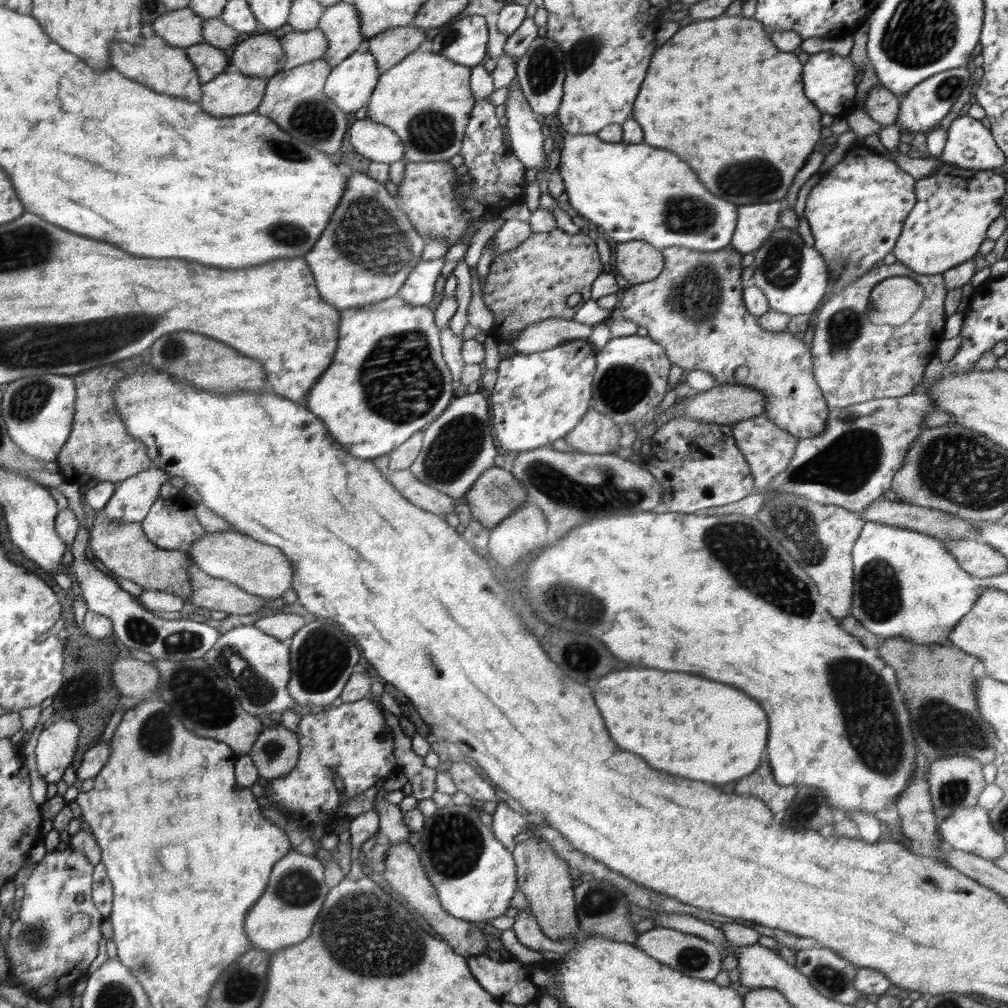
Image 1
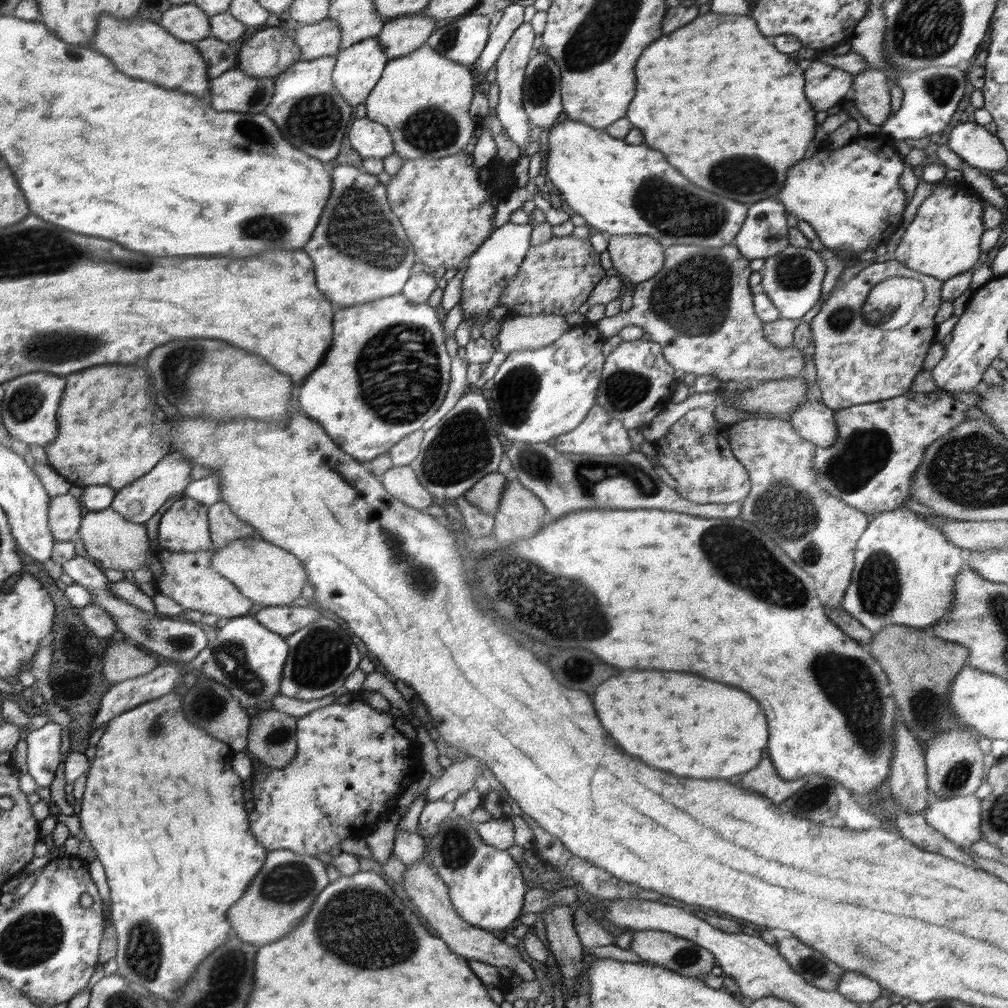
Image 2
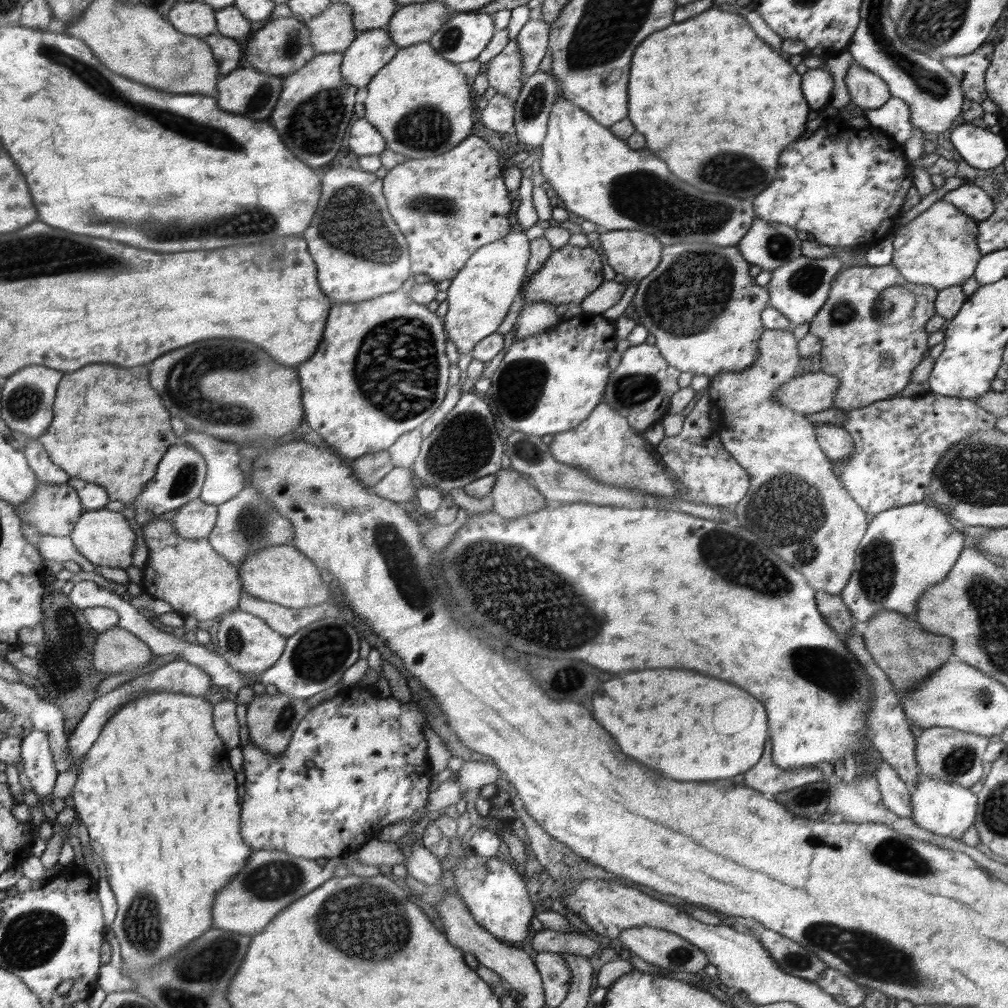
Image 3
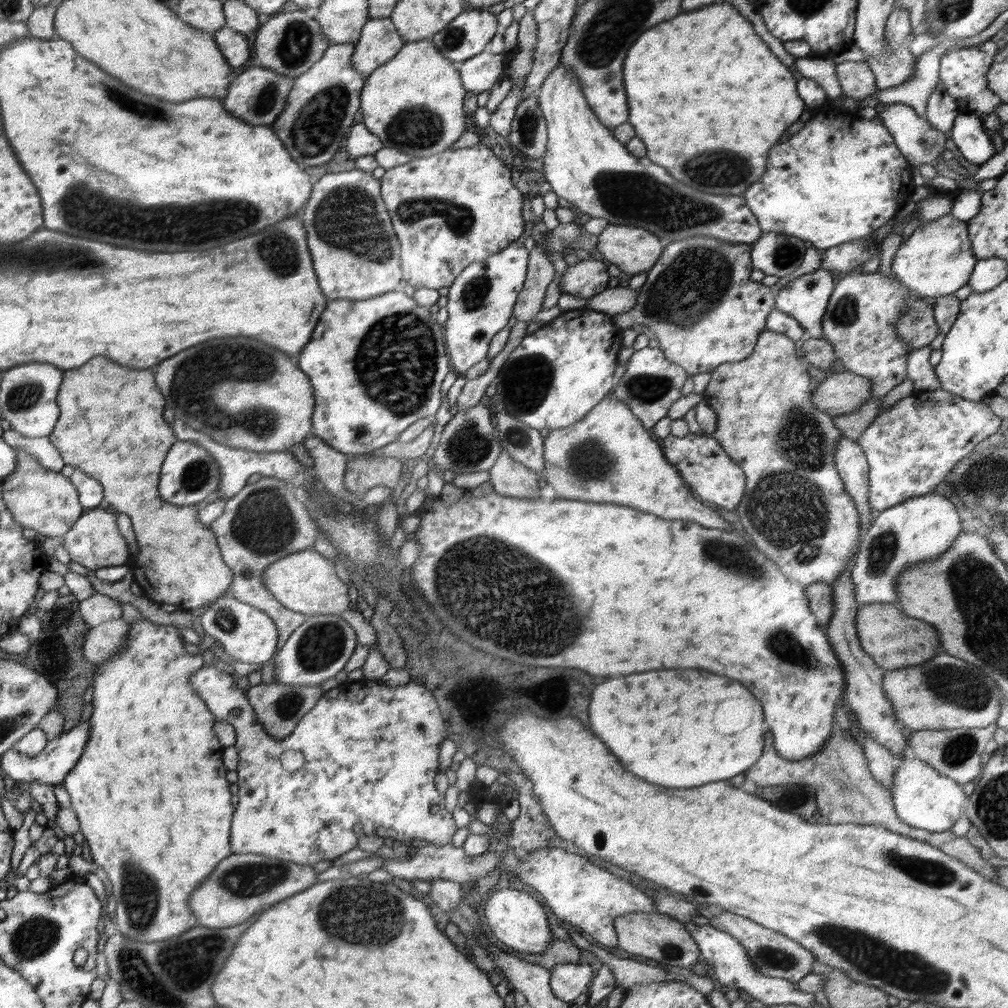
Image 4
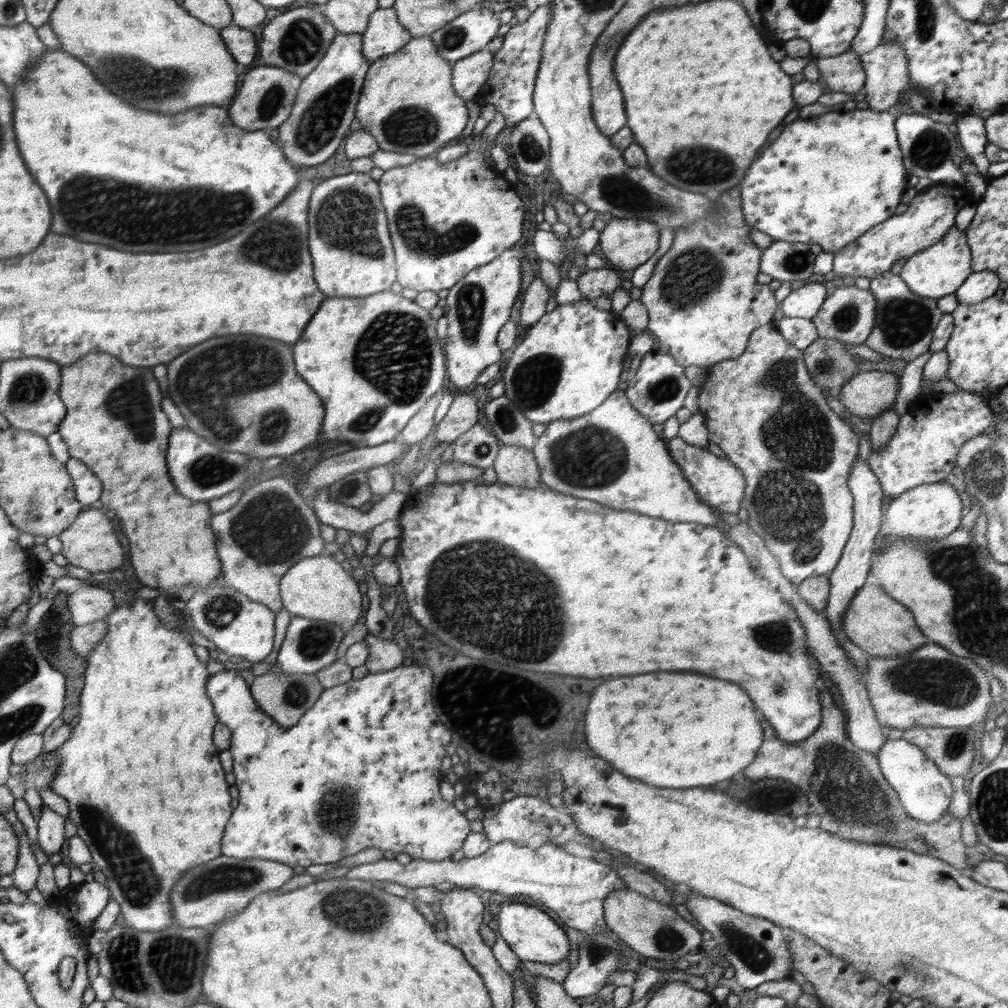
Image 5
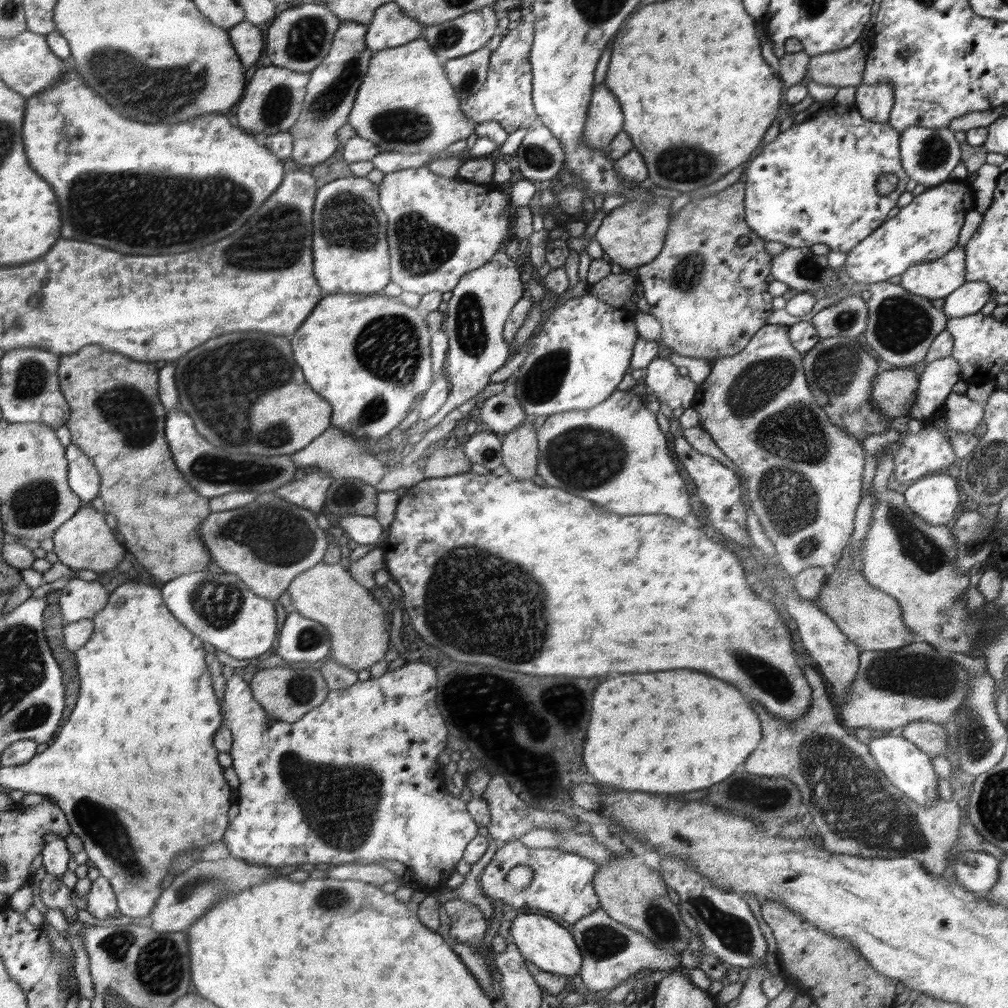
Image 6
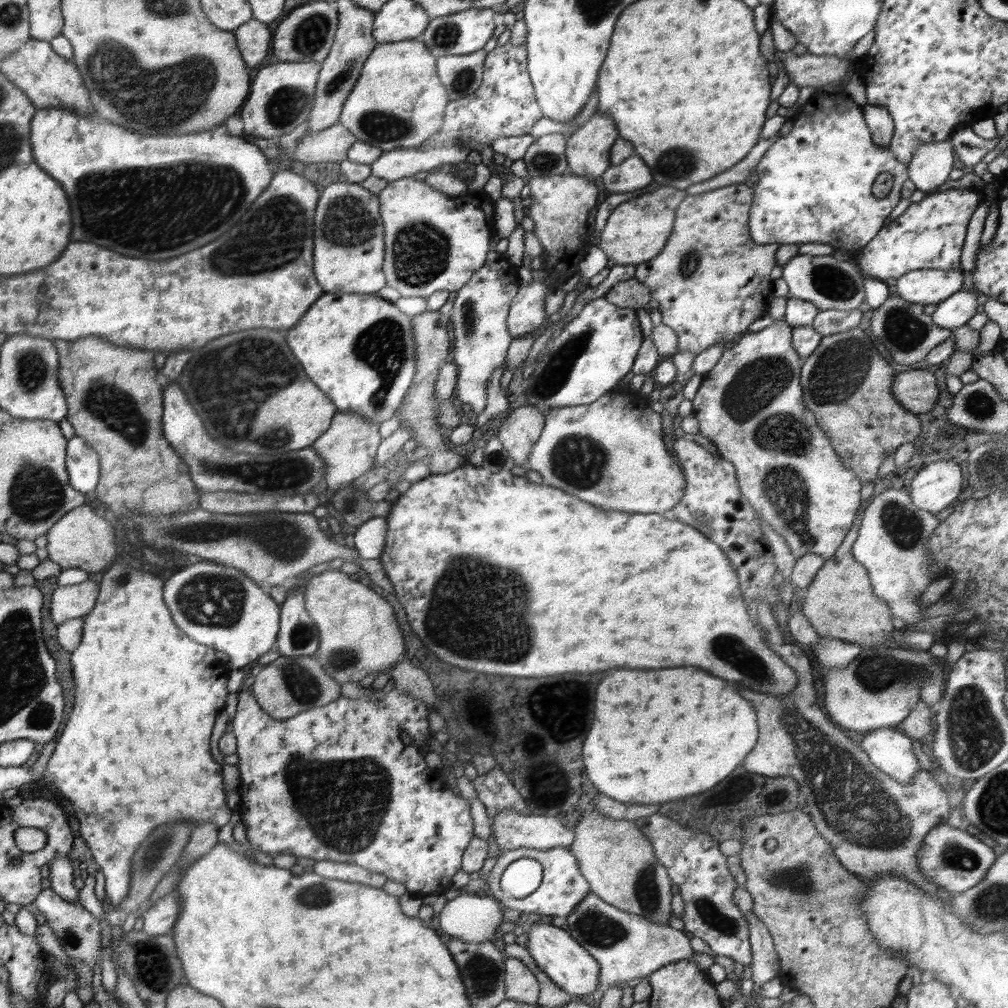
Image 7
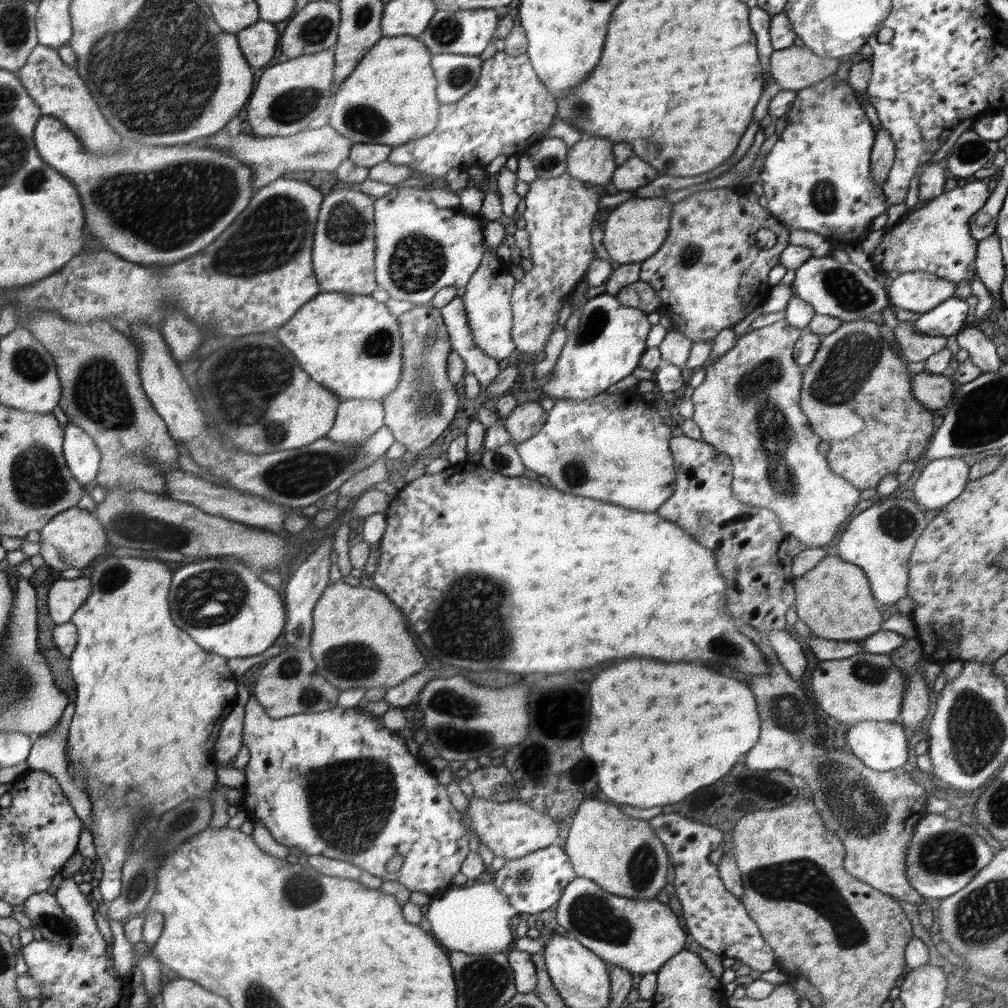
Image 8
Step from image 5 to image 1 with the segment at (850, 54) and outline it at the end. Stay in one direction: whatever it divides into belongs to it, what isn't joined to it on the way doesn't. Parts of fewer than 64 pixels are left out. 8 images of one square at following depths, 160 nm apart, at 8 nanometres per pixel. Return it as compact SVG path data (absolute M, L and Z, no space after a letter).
M882 85L873 87L867 92L866 102L862 110L868 118L884 126L896 122L902 97L890 92Z

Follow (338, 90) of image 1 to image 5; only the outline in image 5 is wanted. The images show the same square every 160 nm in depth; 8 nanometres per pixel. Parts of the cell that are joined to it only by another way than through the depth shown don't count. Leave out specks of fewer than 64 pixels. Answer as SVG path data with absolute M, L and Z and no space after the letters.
M392 7L379 8L373 12L362 36L362 54L369 58L370 62L398 53L398 50L413 39L397 19L397 11Z

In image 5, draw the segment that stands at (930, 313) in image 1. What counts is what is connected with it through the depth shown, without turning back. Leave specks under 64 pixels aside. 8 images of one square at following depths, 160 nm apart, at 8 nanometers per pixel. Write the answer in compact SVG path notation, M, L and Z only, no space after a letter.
M855 286L842 287L824 301L818 314L811 319L820 338L832 338L843 343L863 344L876 322L876 301L872 291Z

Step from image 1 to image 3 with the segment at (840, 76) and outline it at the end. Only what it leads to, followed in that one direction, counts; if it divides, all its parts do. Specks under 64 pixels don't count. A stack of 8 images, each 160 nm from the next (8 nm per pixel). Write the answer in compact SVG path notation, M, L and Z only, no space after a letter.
M824 68L808 69L802 76L804 100L810 108L823 110L829 105L834 81L832 75Z

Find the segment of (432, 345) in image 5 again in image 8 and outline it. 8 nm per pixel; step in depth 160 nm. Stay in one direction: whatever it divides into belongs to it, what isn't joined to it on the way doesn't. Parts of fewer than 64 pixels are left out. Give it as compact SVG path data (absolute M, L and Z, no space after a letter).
M334 291L317 295L314 302L306 302L306 306L276 332L278 340L288 350L294 350L294 356L302 362L302 370L314 374L321 386L333 391L342 401L382 400L398 387L402 378L398 317L371 295Z

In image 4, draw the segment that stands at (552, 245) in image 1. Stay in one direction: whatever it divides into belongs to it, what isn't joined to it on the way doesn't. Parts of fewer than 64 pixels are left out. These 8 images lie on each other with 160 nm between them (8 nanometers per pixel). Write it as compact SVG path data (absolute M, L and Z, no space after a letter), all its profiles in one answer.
M592 258L580 260L575 266L568 266L564 275L557 279L561 294L573 294L585 299L609 289L611 280L606 264Z

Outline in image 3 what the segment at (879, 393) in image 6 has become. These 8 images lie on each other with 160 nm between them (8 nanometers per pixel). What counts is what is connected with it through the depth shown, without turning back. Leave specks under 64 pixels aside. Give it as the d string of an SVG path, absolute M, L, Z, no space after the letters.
M806 372L780 387L773 397L799 413L814 414L833 406L836 389L838 378L832 374Z

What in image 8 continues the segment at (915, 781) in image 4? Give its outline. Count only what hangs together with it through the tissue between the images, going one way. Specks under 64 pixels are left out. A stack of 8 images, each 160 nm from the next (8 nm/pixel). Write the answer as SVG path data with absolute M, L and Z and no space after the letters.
M895 721L858 722L848 728L848 750L862 763L878 771L902 768L908 760L908 738Z

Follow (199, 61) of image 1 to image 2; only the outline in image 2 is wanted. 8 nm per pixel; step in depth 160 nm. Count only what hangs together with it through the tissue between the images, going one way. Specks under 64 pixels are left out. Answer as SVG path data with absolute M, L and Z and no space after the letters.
M209 36L195 42L195 46L198 52L209 62L210 78L220 77L221 74L226 73L228 68L232 68L236 64L236 54L228 42Z

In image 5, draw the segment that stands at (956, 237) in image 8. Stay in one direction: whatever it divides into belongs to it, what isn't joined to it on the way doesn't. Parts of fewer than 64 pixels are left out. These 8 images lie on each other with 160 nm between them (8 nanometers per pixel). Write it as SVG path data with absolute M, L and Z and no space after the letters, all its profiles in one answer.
M946 183L944 186L932 185L918 192L908 205L906 212L887 218L834 254L832 272L855 279L866 277L872 280L890 271L892 265L900 259L914 257L914 254L920 253L924 248L930 248L942 241L946 233L955 226L958 212L968 204L973 206L977 203L978 200L972 197L963 183L954 183L954 185L952 183L952 186L946 186Z

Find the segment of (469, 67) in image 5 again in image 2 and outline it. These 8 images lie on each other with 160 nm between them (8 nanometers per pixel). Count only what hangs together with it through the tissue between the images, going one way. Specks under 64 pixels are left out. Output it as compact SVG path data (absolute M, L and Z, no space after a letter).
M523 22L505 44L501 55L497 58L496 80L495 84L499 86L499 103L495 108L497 117L501 125L505 128L507 135L519 146L519 151L523 152L524 148L530 143L530 130L528 115L522 106L522 87L525 68L530 62L534 42L534 30L528 22Z

